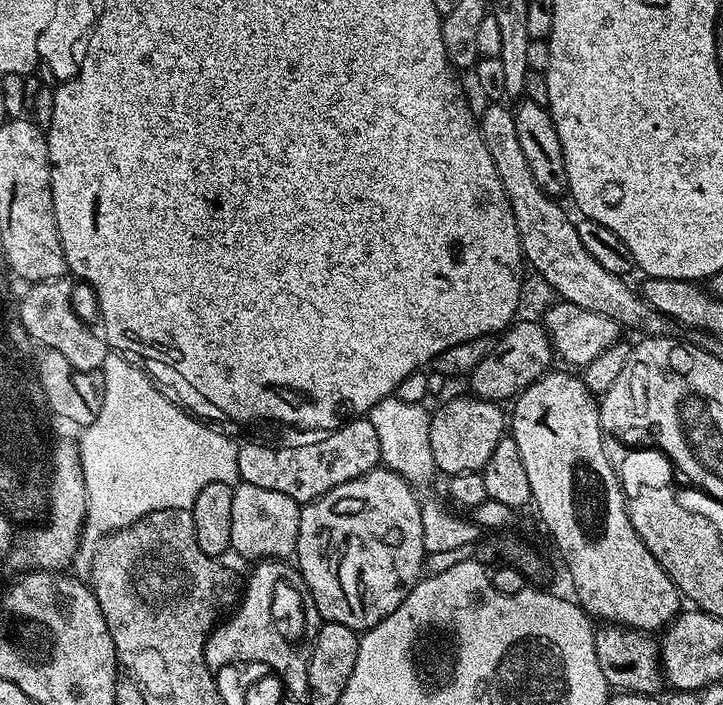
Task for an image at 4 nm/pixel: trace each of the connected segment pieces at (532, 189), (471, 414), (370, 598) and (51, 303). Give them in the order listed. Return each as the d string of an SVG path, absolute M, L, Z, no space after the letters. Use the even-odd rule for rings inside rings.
M496 102L489 103L488 108L479 113L478 123L482 138L490 150L490 158L494 158L498 178L504 183L506 198L514 210L520 250L523 259L532 263L531 271L545 279L563 303L582 306L582 310L594 310L594 314L606 314L606 318L624 330L637 328L644 332L640 334L648 336L673 335L674 320L648 304L636 288L632 289L627 284L629 281L625 277L610 274L610 270L602 270L602 266L590 258L590 250L582 246L576 225L565 214L563 207L544 192L538 182L534 182L534 174L530 174L530 162L526 162L526 154L522 154L522 146L518 143L513 109L503 108Z
M465 394L448 400L440 409L431 413L430 449L433 462L445 477L480 472L490 454L494 454L494 446L506 434L506 412L499 403L490 400L479 400L477 396Z
M377 466L371 472L362 474L342 486L329 488L317 500L313 500L311 504L301 507L294 564L298 569L298 576L300 572L305 586L308 587L308 590L306 590L307 595L316 603L321 621L330 624L341 624L347 628L355 628L357 630L367 630L374 627L390 614L394 614L394 610L398 610L398 606L402 606L402 602L414 590L414 586L420 583L422 573L425 571L425 557L426 553L422 542L422 510L419 508L418 498L403 477L385 466Z
M68 278L29 283L28 291L19 297L24 301L24 315L18 318L18 324L24 334L38 338L46 346L58 350L66 358L73 373L99 373L104 367L104 360L110 355L110 349L103 335L99 331L91 332L84 325L83 318L76 313L76 308L72 305L71 283L73 281Z

